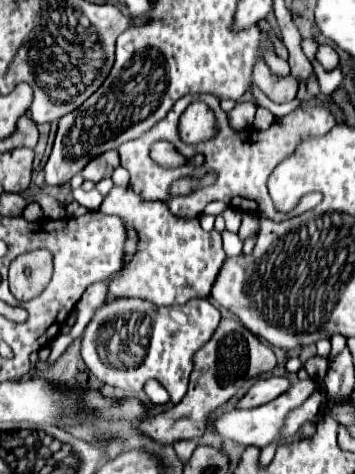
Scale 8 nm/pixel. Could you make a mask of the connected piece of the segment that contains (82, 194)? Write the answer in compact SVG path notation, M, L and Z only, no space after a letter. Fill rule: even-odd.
M77 188L77 190L73 190L73 198L75 198L81 206L85 206L85 208L89 208L89 210L99 210L99 206L101 206L101 202L103 202L103 196L99 194L97 188L95 188L95 192L85 192L85 190Z

